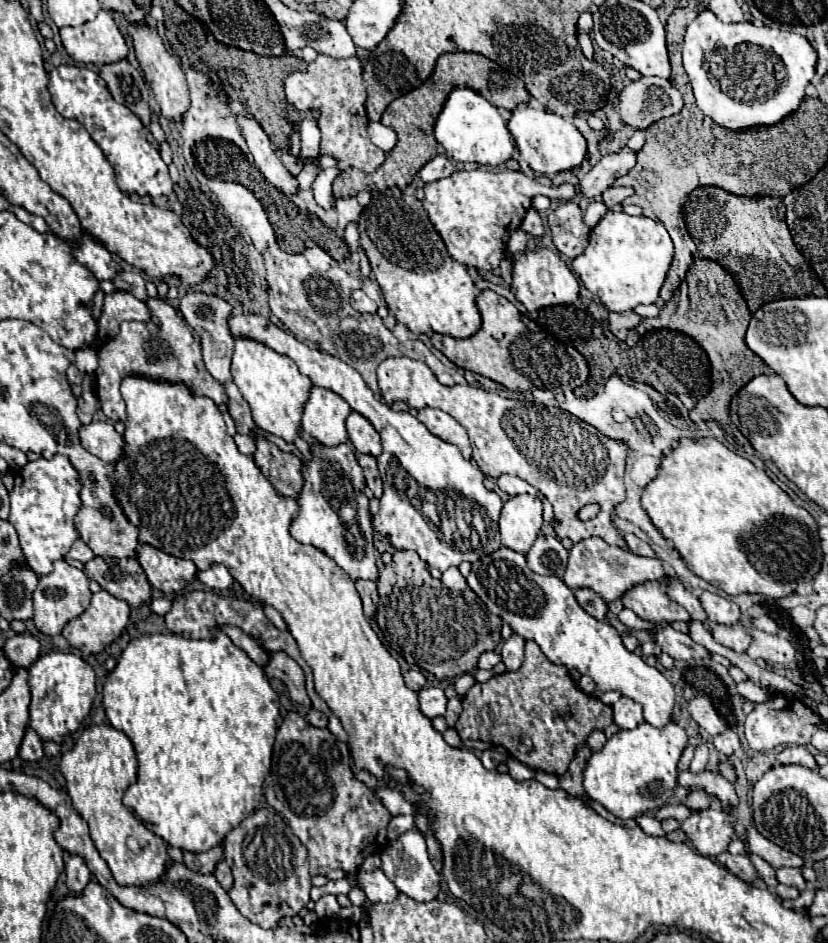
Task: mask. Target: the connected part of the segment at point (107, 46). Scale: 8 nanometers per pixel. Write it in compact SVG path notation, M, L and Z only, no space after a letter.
M100 10L92 22L76 28L62 28L60 38L66 52L78 64L102 66L124 60L128 54L124 36L106 10Z

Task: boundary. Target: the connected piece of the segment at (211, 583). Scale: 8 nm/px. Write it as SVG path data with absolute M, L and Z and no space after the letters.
M212 564L208 570L198 572L196 578L202 584L206 584L208 588L212 588L212 590L228 590L232 586L232 582L234 582L234 578L230 576L230 572L222 564Z

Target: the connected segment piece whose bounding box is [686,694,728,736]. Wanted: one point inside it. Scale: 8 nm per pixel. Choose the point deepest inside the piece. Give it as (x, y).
(700, 708)

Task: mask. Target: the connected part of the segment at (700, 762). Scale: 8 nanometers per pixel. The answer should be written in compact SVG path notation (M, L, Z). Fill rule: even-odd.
M700 742L694 750L694 758L692 758L692 764L690 764L690 772L700 772L704 770L708 764L708 746L704 742Z

